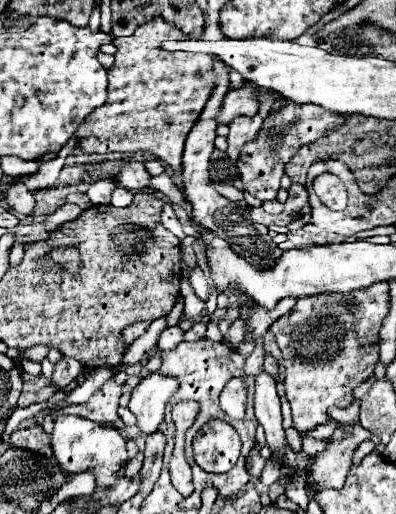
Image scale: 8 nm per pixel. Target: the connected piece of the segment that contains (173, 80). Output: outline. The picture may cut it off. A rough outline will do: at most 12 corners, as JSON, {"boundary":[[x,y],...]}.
{"boundary":[[162,18],[114,38],[88,154],[149,152],[180,174],[212,56]]}

